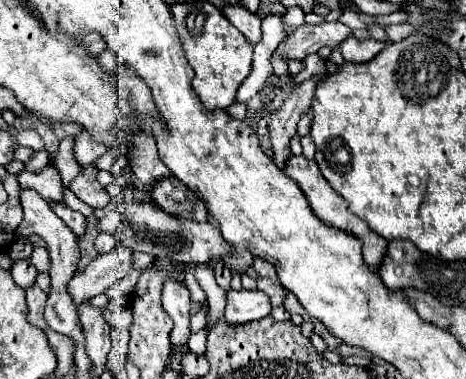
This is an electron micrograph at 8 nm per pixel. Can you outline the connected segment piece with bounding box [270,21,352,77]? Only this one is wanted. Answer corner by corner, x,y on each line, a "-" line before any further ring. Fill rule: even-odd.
338,21
334,23
318,23
308,25
304,23
294,33
290,33
274,51
270,63
272,63
272,75
282,77
288,75
288,61
304,61
310,53
316,53
322,47
336,47
346,37
350,37
350,29

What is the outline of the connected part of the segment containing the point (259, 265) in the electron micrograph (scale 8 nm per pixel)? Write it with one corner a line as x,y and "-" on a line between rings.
254,259
254,269
256,269
256,273
260,275
260,277
270,277
270,279
276,279
276,269
274,269
274,265
272,263
268,263
268,261
262,261
262,259

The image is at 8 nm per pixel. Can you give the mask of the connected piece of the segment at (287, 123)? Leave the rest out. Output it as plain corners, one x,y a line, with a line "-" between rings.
318,75
312,79
306,79
304,83
296,85
288,99
270,115
268,121
268,131
270,131
270,141
272,141
272,151
274,151
274,163
278,169
286,167
286,161
290,159
290,139
296,135
296,123
304,113
310,111
312,107
312,95
318,85
326,75

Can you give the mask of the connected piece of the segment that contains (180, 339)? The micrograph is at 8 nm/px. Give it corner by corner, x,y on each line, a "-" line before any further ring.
164,281
162,287
162,307
172,317
174,329
170,335
172,349
180,349
186,345
190,337
190,295
188,289
178,281

